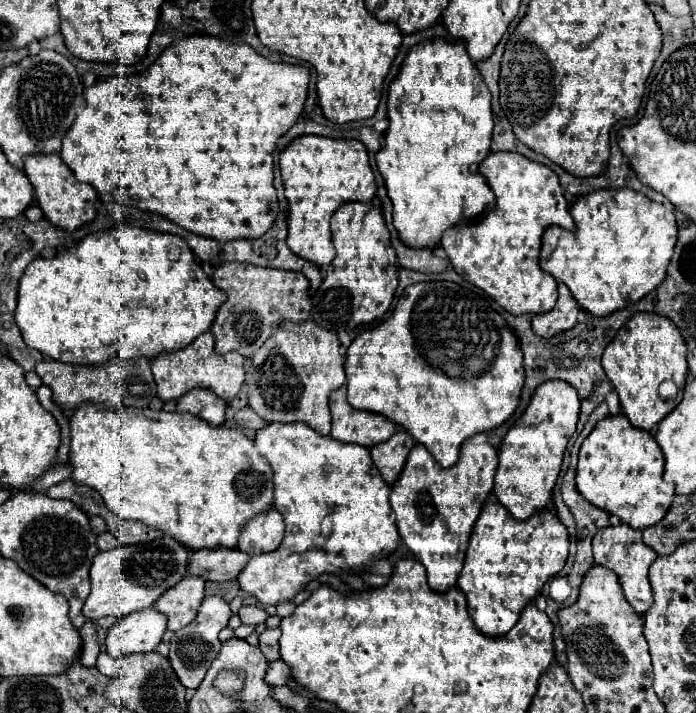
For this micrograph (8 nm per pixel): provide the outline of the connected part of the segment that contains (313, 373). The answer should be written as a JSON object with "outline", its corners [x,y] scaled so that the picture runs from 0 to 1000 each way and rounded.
{"outline":[[[408,447],[391,461],[388,475],[356,504],[356,571],[385,593],[434,590],[451,604],[471,610],[471,554],[483,543],[491,543],[494,534],[494,501],[489,498],[489,478],[483,467],[451,450],[420,453]]]}

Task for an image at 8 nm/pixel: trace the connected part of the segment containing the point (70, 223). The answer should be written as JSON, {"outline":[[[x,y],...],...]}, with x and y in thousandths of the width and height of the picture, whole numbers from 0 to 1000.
{"outline":[[[52,215],[52,217],[34,220],[34,243],[40,245],[43,257],[49,259],[49,273],[52,273],[55,290],[63,296],[63,304],[72,307],[80,318],[103,324],[135,307],[138,265],[129,257],[112,254],[106,248],[106,243],[98,237],[98,231],[89,229],[83,215]]]}

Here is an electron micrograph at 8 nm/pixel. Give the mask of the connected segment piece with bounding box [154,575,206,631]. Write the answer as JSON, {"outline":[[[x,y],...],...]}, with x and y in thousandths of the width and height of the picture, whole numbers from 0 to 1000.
{"outline":[[[270,806],[259,823],[247,823],[230,846],[224,846],[224,857],[233,857],[241,865],[241,882],[256,885],[259,879],[273,877],[282,868],[282,860],[293,843],[296,815],[279,806]]]}

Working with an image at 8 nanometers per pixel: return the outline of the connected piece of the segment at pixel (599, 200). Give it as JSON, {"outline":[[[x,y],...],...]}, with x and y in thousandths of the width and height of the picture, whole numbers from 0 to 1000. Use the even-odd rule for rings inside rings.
{"outline":[[[902,262],[859,265],[830,276],[822,285],[819,299],[828,316],[825,324],[813,324],[802,316],[782,321],[776,374],[802,394],[810,394],[810,400],[822,408],[825,419],[836,433],[848,436],[851,442],[874,442],[874,436],[885,436],[891,431],[899,431],[902,425],[914,425],[928,411],[940,408],[948,394],[954,394],[974,318],[968,299],[960,296],[951,285],[943,285]]]}

